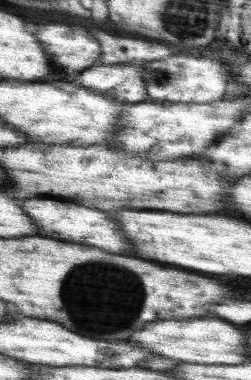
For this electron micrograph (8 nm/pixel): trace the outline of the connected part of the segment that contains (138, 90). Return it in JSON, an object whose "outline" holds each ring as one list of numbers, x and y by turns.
{"outline":[[138,62,136,64,116,64,116,66,94,64,94,66,85,69,86,72,82,72,76,81,88,88,108,92,108,94,116,96,120,103,146,101,146,81,144,81,144,73,142,73,144,66,145,64,138,64]]}

